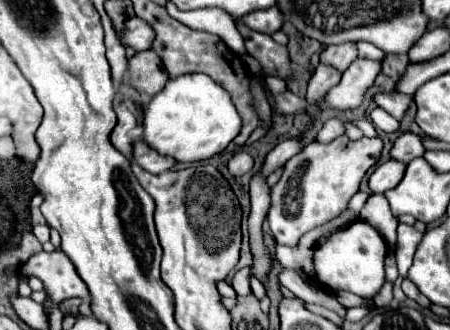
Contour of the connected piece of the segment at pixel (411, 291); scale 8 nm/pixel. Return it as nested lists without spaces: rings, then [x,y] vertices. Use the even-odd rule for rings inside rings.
[[[404,278],[404,282],[402,282],[402,290],[404,290],[404,294],[406,294],[408,298],[416,300],[420,306],[430,306],[430,300],[428,300],[428,298],[424,298],[424,294],[420,294],[420,292],[418,292],[418,288],[416,288],[416,284],[414,284],[412,280]]]

